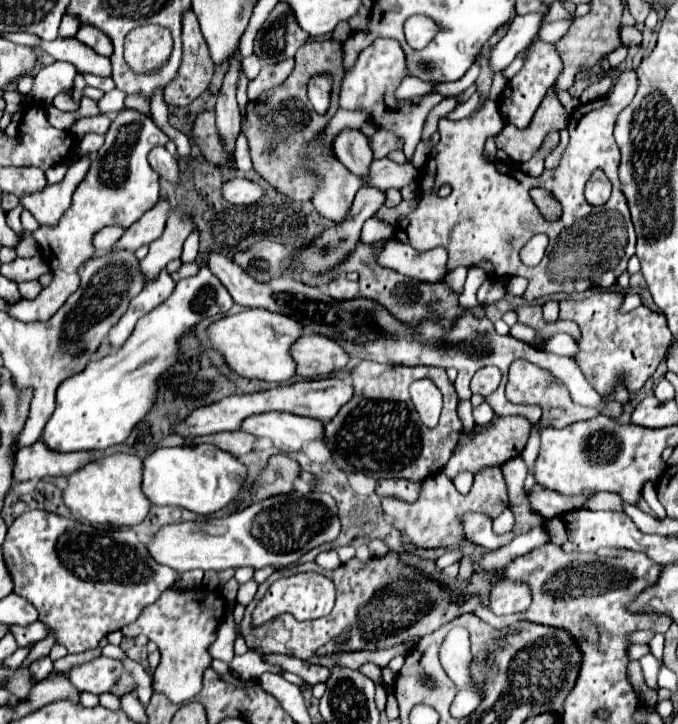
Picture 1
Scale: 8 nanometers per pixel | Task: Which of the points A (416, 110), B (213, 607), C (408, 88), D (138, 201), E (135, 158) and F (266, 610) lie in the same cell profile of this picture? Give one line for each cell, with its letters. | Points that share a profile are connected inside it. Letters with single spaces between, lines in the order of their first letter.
A
B
C
D E
F

